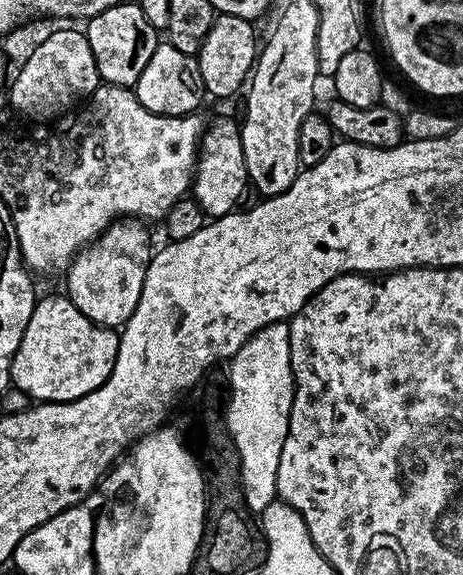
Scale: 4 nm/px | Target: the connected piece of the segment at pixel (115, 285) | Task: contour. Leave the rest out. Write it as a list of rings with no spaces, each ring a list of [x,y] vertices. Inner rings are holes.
[[[118,218],[69,264],[65,284],[69,301],[91,322],[104,328],[120,329],[135,314],[139,294],[143,294],[143,278],[151,259],[149,232],[136,218]]]

